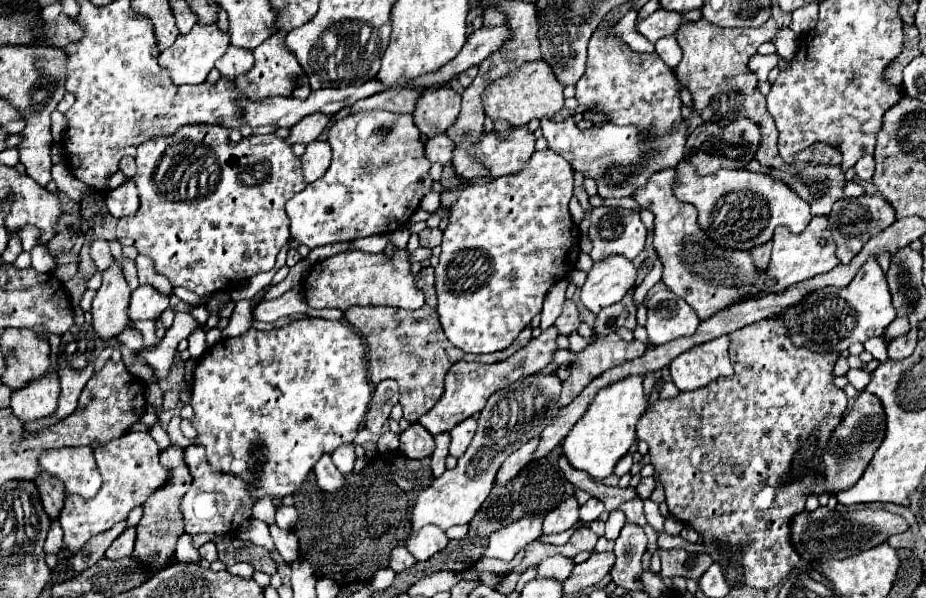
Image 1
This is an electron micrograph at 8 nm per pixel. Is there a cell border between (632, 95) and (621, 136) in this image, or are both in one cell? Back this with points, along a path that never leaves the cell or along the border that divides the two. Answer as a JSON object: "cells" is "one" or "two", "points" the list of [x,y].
{"cells":"two","points":[[607,122],[621,126],[635,125],[639,129],[639,146],[646,147],[649,140],[662,138],[672,133],[675,126],[679,125],[683,120]]}

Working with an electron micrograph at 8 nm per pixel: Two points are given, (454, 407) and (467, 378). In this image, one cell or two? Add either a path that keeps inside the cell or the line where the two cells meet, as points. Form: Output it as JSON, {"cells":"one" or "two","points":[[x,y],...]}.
{"cells":"one","points":[[462,393]]}

